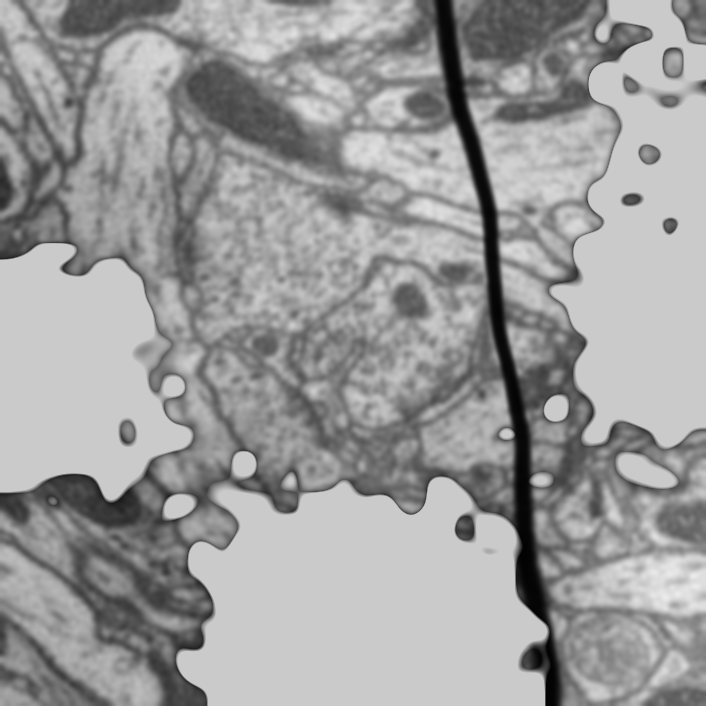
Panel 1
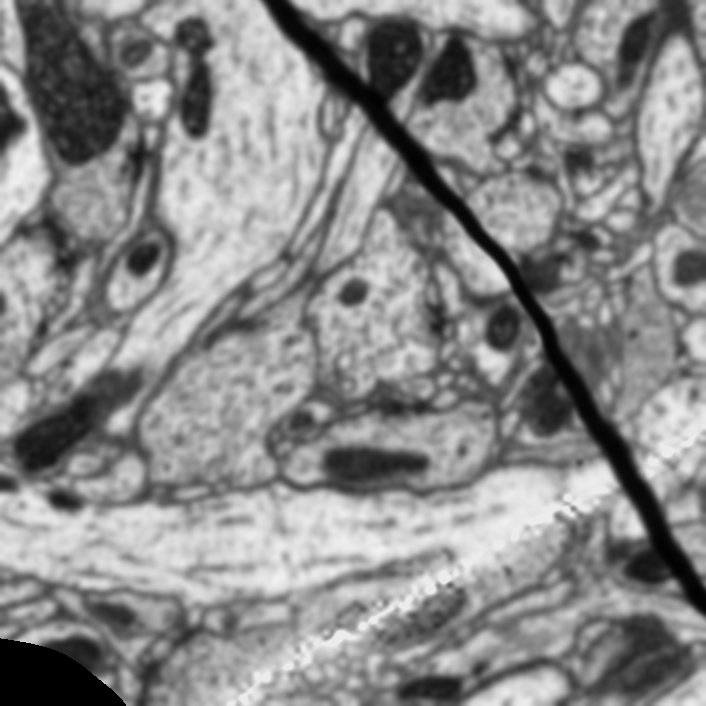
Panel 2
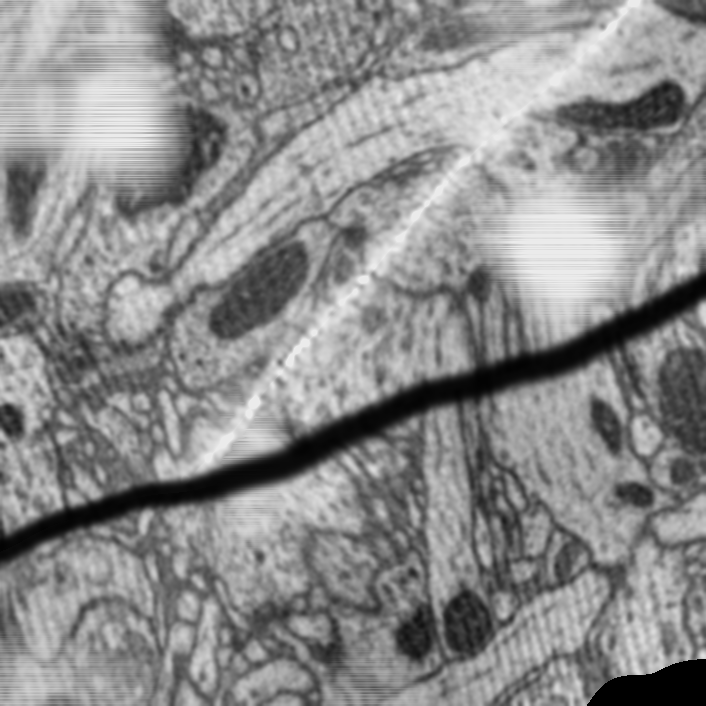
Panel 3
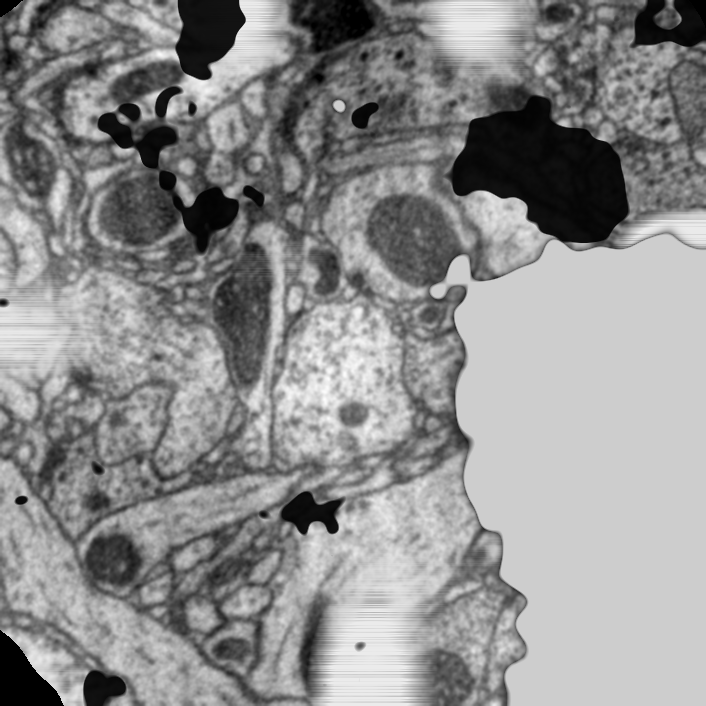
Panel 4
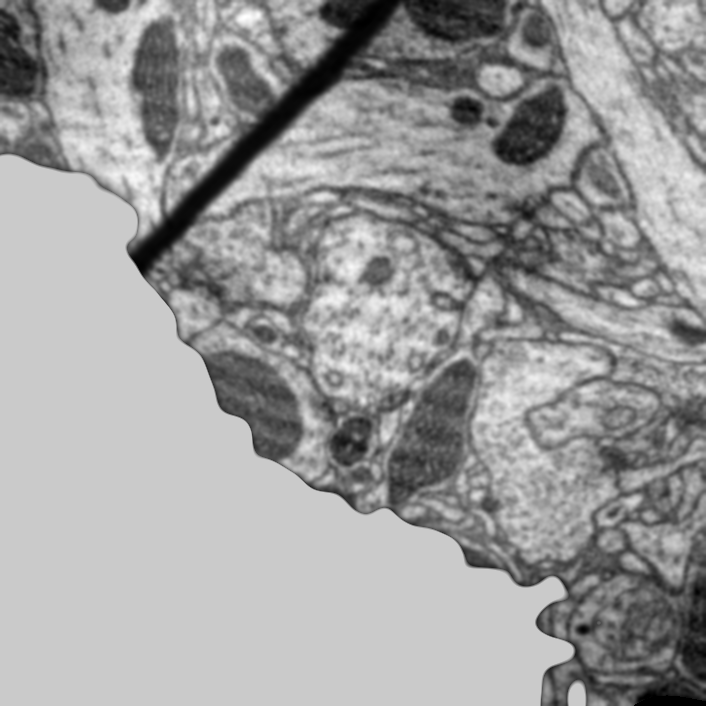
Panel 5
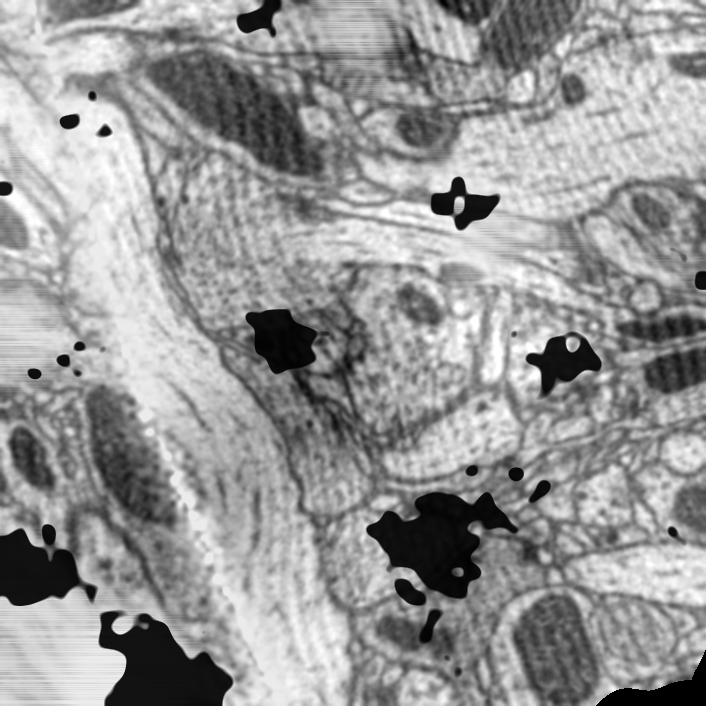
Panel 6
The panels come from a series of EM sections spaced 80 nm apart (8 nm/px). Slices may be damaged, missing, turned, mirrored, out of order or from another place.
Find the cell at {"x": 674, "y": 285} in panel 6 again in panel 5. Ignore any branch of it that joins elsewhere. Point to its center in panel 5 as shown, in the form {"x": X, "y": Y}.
{"x": 573, "y": 206}

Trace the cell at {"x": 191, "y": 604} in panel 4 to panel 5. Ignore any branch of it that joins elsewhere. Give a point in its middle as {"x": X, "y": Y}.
{"x": 620, "y": 229}

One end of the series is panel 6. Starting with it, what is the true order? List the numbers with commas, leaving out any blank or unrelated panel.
6, 1, 2, 3, 4, 5

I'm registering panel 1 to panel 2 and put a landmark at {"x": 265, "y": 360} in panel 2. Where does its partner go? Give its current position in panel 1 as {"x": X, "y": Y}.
{"x": 318, "y": 263}

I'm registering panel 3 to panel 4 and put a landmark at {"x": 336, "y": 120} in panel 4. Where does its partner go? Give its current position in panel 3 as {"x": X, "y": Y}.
{"x": 114, "y": 336}

